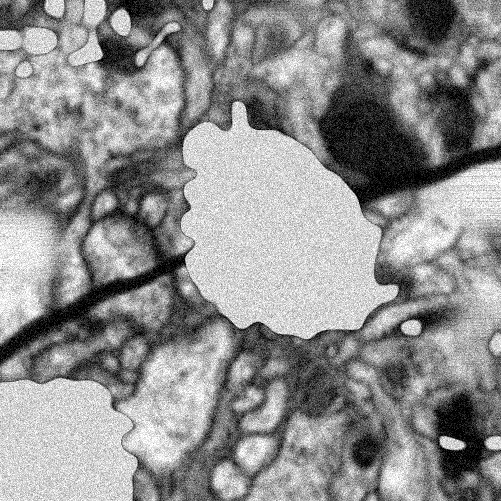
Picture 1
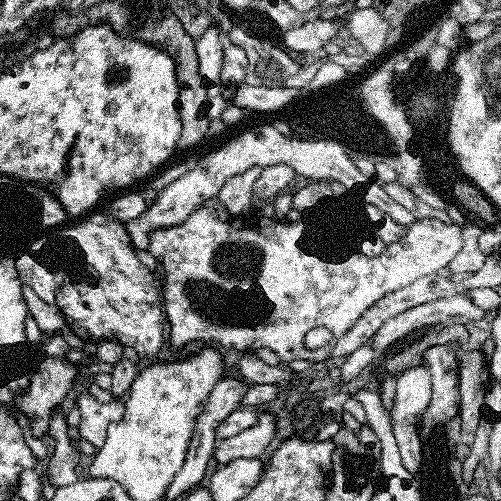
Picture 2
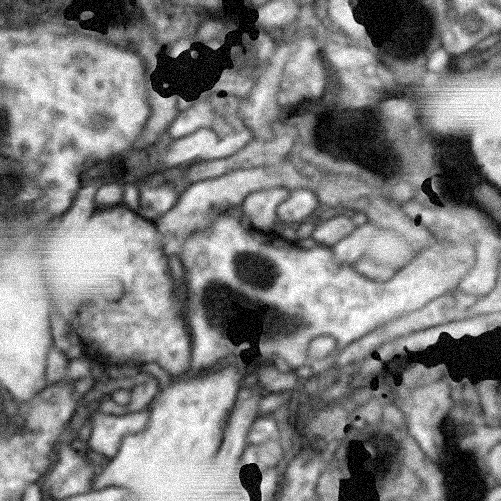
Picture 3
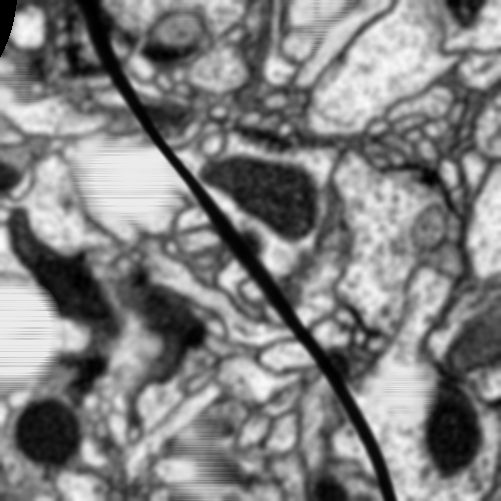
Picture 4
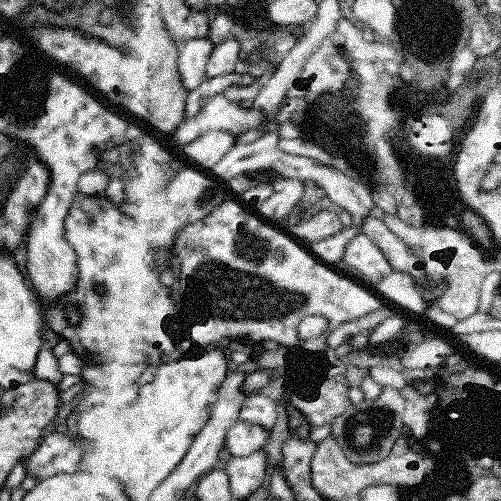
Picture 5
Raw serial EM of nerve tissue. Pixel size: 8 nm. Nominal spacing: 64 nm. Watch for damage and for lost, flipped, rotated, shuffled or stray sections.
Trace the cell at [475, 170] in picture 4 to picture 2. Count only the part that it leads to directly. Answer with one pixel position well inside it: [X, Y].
[36, 337]

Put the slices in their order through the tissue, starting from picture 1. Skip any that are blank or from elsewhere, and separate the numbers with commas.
1, 2, 3, 5, 4

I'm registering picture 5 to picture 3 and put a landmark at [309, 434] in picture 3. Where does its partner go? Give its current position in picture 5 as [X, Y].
[306, 409]

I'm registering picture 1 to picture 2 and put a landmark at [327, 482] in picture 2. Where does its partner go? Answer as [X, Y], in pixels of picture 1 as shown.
[332, 461]

